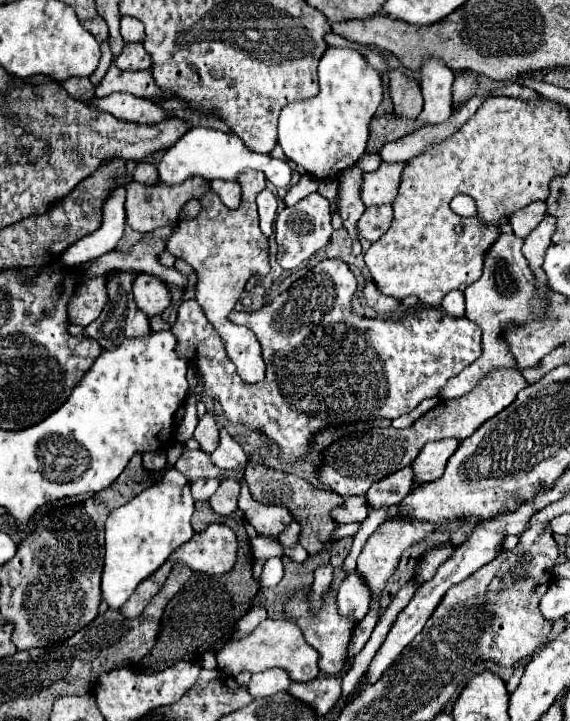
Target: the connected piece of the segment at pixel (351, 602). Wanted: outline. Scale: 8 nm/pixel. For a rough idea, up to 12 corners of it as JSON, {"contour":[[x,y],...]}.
{"contour":[[358,571],[338,589],[338,611],[362,621],[370,589]]}

